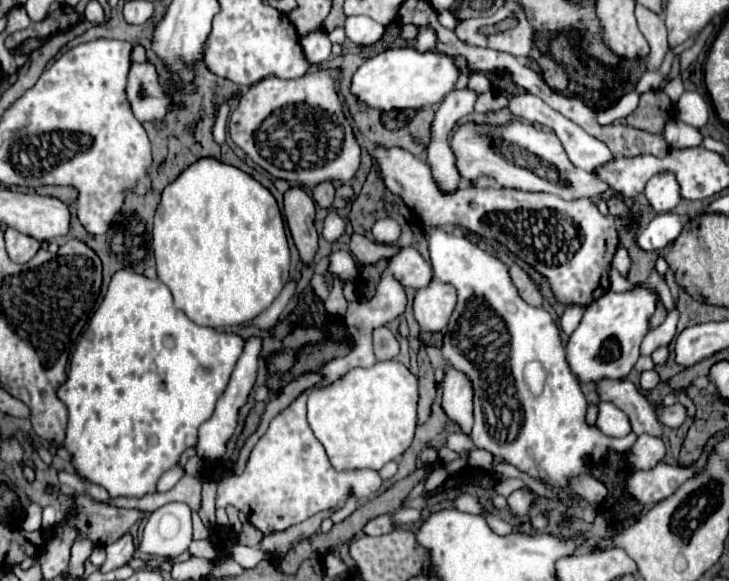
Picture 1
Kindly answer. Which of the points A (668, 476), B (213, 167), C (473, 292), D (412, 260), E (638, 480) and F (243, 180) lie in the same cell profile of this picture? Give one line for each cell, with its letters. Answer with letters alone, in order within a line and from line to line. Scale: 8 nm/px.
A E
B F
C
D

